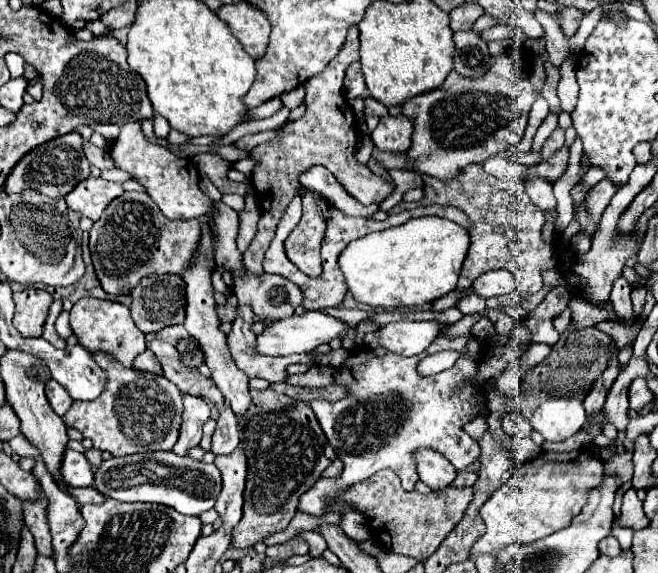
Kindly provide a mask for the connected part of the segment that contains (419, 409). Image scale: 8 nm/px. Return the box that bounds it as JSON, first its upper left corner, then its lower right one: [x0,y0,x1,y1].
[299,329,481,517]

